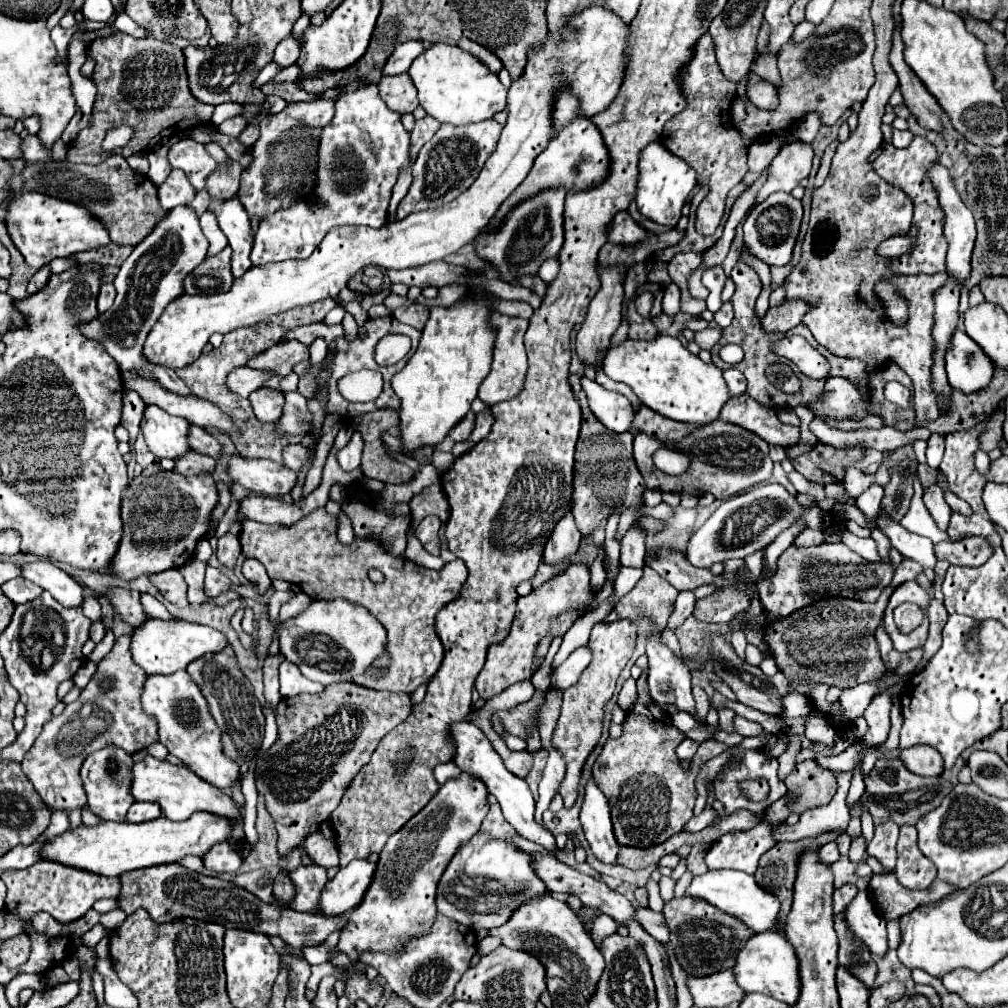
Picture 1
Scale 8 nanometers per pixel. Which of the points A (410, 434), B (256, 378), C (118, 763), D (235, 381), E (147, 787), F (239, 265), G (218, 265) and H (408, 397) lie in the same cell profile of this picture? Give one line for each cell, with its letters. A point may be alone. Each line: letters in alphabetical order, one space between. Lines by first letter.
A H
B D
C
E
F
G

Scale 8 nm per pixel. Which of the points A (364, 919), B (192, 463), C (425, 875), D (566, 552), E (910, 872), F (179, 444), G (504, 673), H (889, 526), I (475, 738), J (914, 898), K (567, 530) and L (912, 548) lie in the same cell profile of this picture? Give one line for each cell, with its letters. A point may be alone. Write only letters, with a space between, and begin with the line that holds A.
A C
B
D K
E
F
G
H L
I
J

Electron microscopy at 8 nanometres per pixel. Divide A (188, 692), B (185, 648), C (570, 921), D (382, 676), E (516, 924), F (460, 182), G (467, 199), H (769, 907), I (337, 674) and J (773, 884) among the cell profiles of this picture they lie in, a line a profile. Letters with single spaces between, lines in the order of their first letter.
A
B
C E
D
F
G
H
I
J

